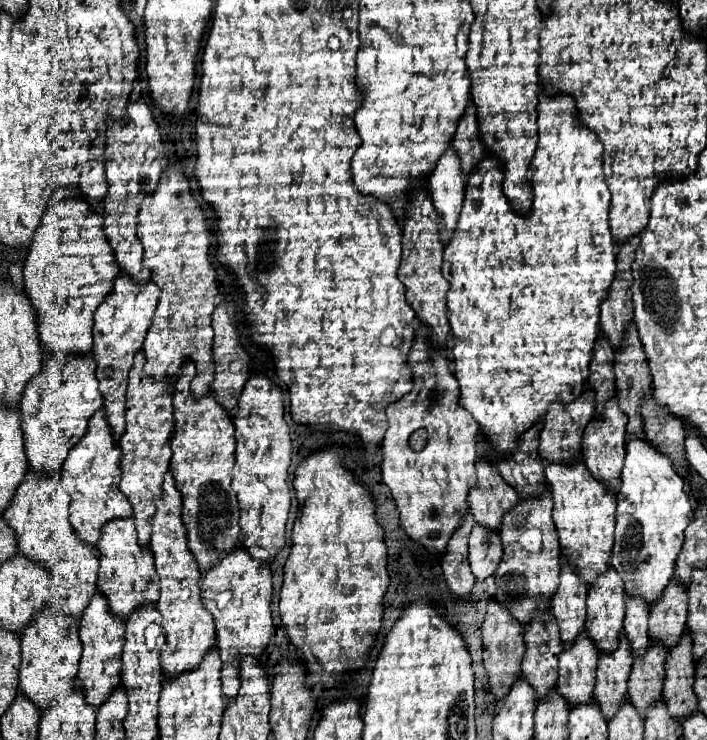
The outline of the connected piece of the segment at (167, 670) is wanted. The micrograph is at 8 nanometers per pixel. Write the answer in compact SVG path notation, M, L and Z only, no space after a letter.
M168 470L162 484L162 500L152 520L150 548L156 558L156 572L160 576L160 600L158 610L162 614L162 628L166 634L166 646L160 652L160 664L164 674L180 674L184 670L194 670L202 662L206 650L216 642L214 620L202 604L200 592L200 568L194 554L188 548L188 532L182 522L182 494L178 492L176 480Z

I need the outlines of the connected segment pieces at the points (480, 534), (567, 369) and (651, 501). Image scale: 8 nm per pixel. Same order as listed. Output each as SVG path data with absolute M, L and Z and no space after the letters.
M476 524L470 532L468 546L470 546L468 562L470 562L472 574L478 580L492 576L502 558L502 542L500 542L498 530Z
M542 88L538 94L538 134L540 134L540 144L538 144L538 150L532 158L530 172L528 172L532 194L534 194L532 208L526 214L520 214L512 208L510 200L502 192L502 180L504 180L502 162L494 154L488 152L480 160L480 164L476 164L472 172L468 174L466 196L464 196L464 204L460 210L460 218L458 218L458 224L450 242L446 244L444 264L442 264L442 274L450 282L450 290L448 290L450 318L448 320L456 336L456 344L452 348L452 360L454 360L454 376L460 384L460 406L464 406L474 416L482 432L494 444L498 456L516 450L516 438L524 430L528 430L534 422L544 418L550 402L556 402L556 400L572 402L582 394L584 382L588 378L588 366L590 366L594 340L598 338L600 302L604 300L606 290L612 284L614 272L616 272L616 242L612 238L610 222L608 222L610 190L606 186L604 172L602 172L602 142L594 136L594 132L590 132L582 122L578 122L578 112L574 112L574 100L570 100L570 96L546 96Z
M630 438L620 474L616 532L610 558L610 564L624 580L628 596L642 596L648 604L662 596L664 586L674 574L676 558L684 542L684 528L690 524L690 512L690 496L672 460L646 438Z

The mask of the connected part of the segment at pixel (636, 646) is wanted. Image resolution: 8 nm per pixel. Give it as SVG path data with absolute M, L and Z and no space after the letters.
M626 600L626 618L624 618L624 632L630 640L630 648L634 654L640 654L648 644L648 610L642 600Z

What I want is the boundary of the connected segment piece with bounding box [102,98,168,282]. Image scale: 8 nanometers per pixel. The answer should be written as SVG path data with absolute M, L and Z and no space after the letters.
M130 100L126 106L126 118L114 120L110 118L108 132L106 132L106 178L108 178L108 194L102 200L104 206L104 230L118 260L120 270L130 274L134 280L144 282L150 278L150 270L142 266L144 248L138 240L136 226L138 226L138 210L142 204L144 194L154 192L162 170L166 168L166 156L162 148L160 126L146 104L146 100Z

